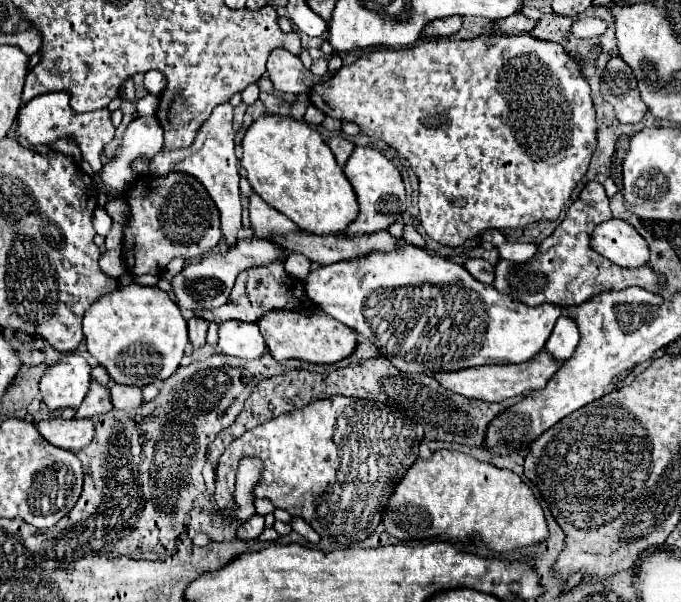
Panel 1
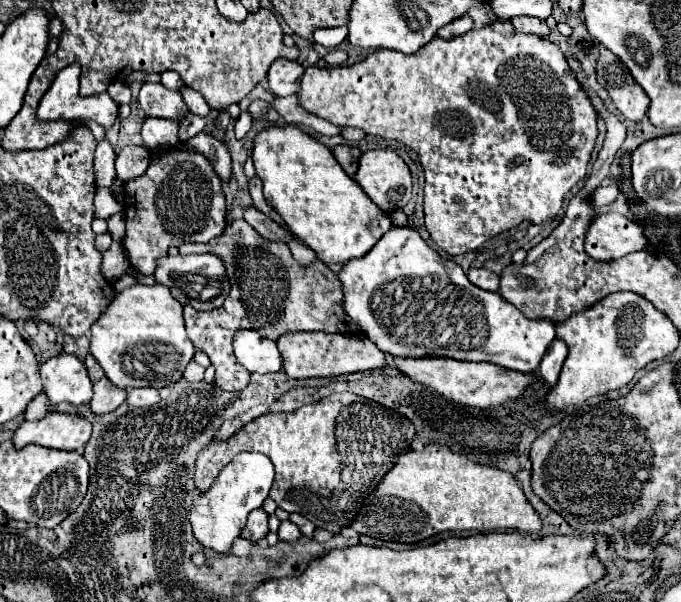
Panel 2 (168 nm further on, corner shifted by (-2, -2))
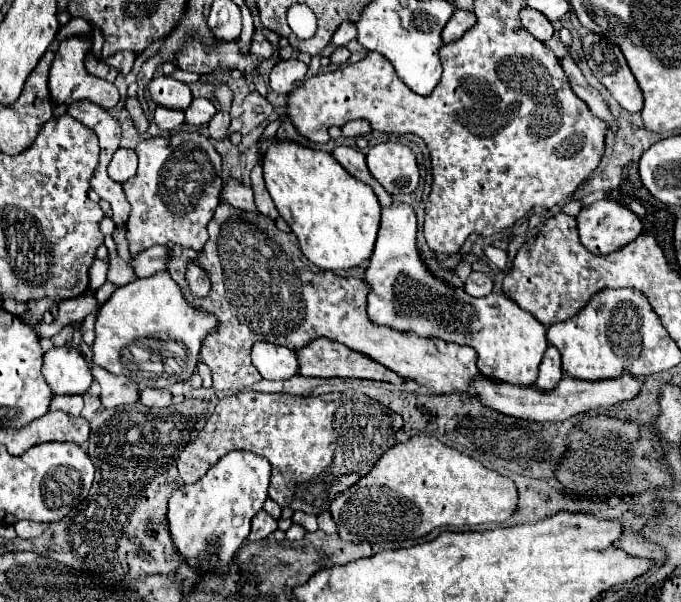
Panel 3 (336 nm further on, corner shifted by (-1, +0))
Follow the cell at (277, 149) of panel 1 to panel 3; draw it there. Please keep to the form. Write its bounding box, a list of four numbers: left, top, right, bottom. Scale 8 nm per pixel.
[261,139,381,271]

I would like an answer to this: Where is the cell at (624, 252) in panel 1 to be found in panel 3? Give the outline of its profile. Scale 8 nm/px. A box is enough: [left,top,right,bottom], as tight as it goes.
[577,201,643,255]

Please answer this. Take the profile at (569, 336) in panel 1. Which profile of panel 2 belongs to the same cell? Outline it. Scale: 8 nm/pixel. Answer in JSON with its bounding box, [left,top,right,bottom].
[538,339,568,385]

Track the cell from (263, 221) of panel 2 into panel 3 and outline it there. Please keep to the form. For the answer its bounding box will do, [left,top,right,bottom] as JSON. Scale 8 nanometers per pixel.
[223,181,257,213]

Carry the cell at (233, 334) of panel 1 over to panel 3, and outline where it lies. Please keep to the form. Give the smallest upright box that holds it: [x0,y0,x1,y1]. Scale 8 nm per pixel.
[251,341,299,379]

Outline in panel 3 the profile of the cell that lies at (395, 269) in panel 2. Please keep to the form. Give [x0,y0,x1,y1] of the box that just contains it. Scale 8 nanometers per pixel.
[365,203,547,385]

